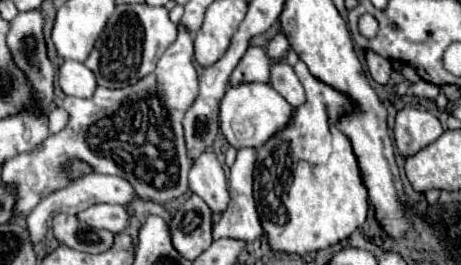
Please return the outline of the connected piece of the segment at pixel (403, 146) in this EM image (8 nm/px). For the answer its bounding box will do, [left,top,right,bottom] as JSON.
[394,109,444,157]

